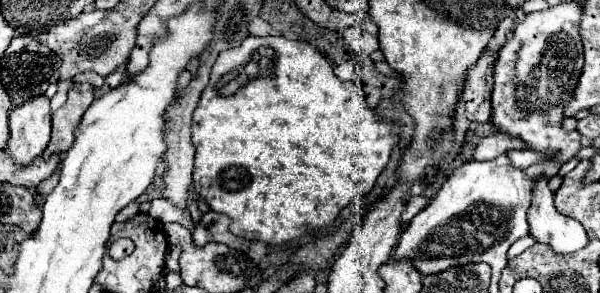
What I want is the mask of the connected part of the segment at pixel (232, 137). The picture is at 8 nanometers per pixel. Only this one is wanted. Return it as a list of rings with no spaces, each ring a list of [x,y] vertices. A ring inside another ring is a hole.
[[[248,35],[242,45],[226,49],[218,55],[212,73],[210,73],[210,85],[202,91],[198,107],[192,113],[192,143],[196,147],[194,155],[194,189],[196,193],[210,205],[212,211],[228,215],[232,219],[230,231],[242,239],[248,241],[262,241],[266,245],[284,245],[290,241],[300,239],[306,235],[306,231],[314,231],[320,227],[334,225],[340,211],[356,197],[370,193],[370,189],[376,183],[376,177],[386,167],[392,147],[398,141],[398,129],[392,127],[386,119],[378,117],[368,105],[366,97],[360,85],[356,83],[344,83],[334,75],[334,69],[330,61],[316,51],[312,45],[304,41],[290,41],[284,37],[268,35],[268,37],[252,37]]]

